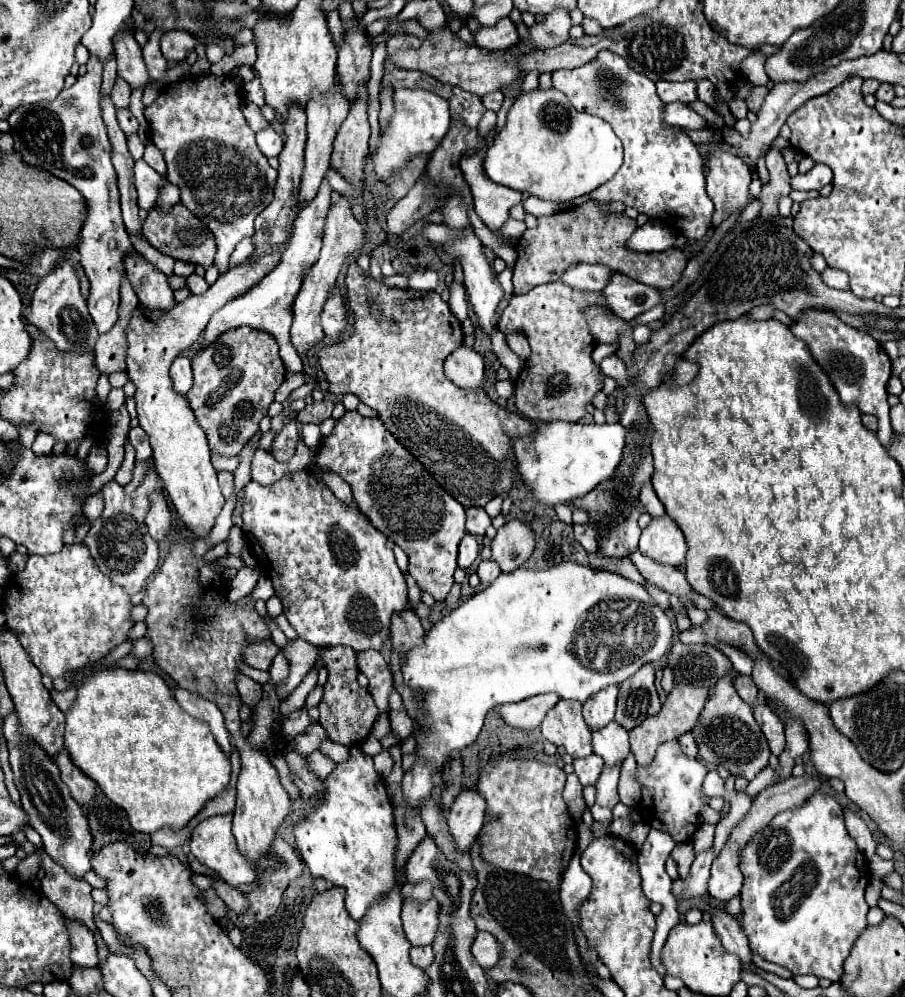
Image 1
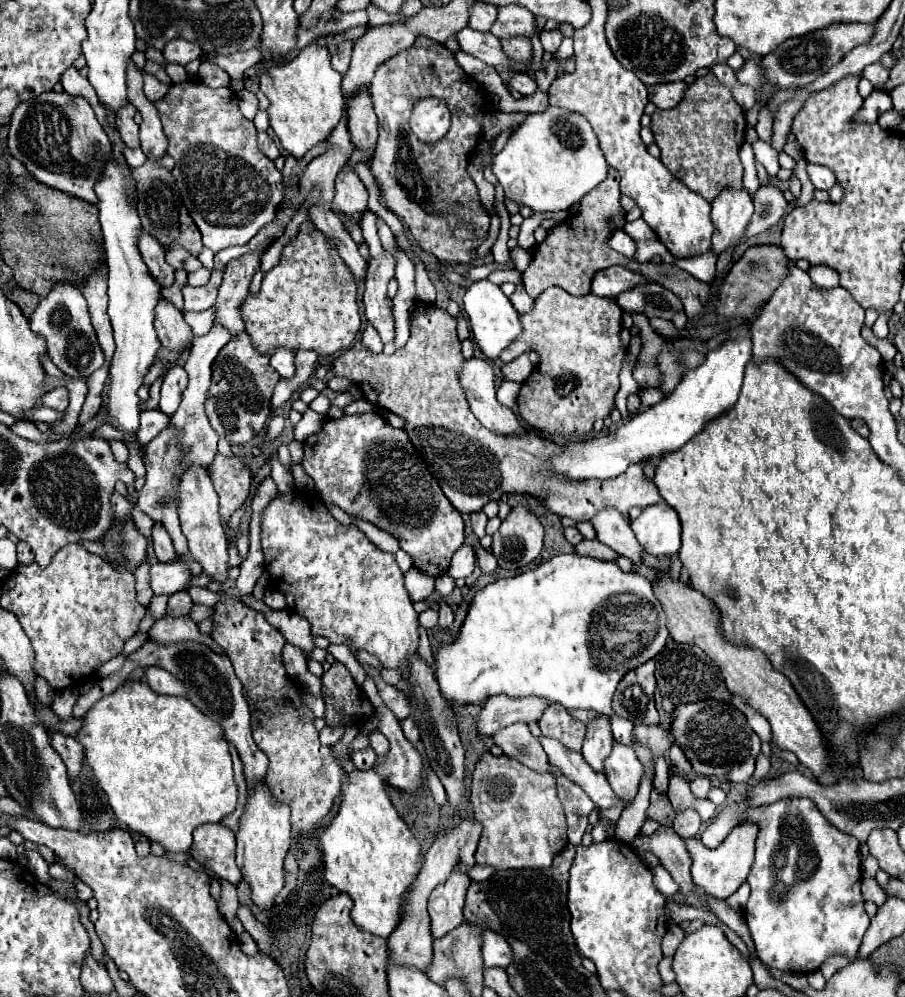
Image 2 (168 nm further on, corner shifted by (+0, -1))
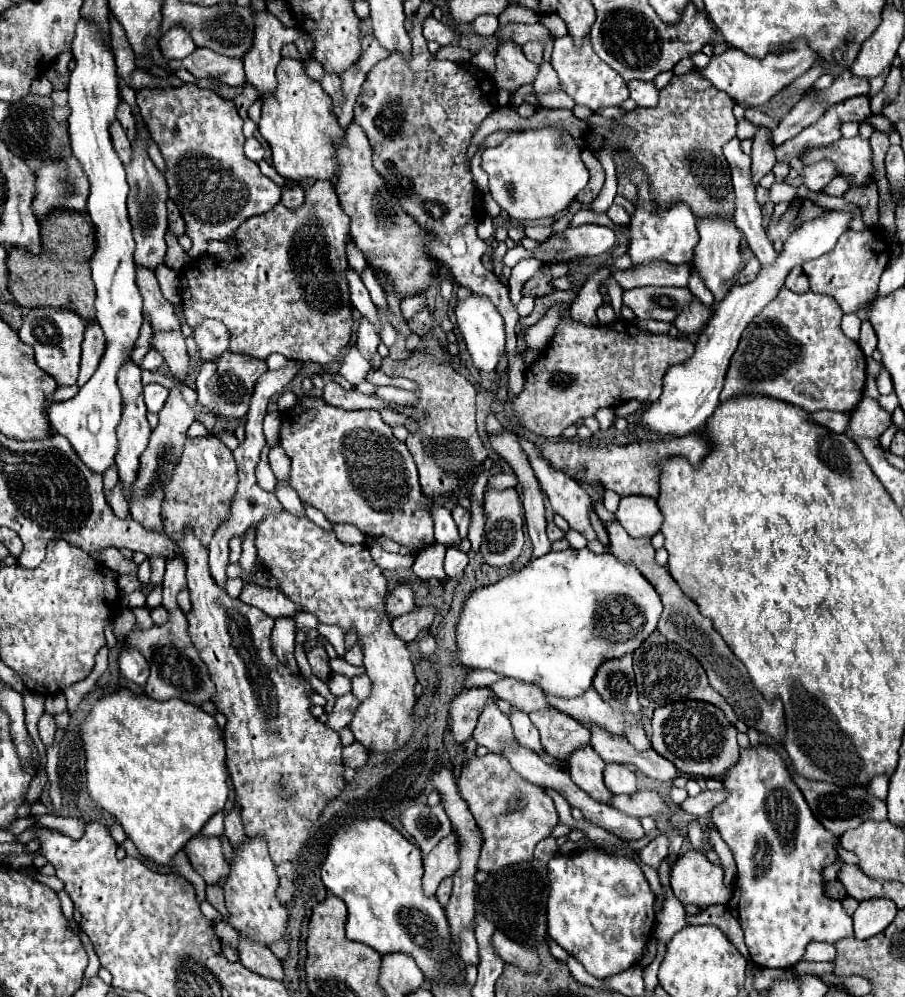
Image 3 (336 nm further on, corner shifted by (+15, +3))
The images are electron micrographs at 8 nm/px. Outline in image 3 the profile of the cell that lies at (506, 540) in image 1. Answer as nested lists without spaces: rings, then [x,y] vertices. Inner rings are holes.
[[[515,489],[485,491],[485,535],[481,543],[481,555],[491,567],[501,567],[513,563],[523,549],[523,511]]]

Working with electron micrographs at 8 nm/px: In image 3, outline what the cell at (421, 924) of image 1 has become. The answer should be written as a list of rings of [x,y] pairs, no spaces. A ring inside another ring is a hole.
[[[451,833],[423,859],[423,893],[435,897],[439,883],[457,871],[457,837]]]

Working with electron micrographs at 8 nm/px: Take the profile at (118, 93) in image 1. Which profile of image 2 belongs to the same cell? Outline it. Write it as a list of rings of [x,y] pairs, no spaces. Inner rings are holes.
[[[126,105],[118,111],[116,115],[116,127],[118,127],[118,133],[122,137],[122,141],[126,143],[126,147],[130,149],[136,149],[140,147],[140,139],[138,139],[138,125],[134,121],[134,105]]]

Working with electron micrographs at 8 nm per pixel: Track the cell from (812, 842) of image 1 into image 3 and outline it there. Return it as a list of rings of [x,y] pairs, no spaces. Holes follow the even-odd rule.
[[[765,745],[741,749],[739,761],[725,773],[723,785],[729,789],[729,799],[711,811],[711,821],[723,841],[729,845],[739,869],[727,909],[735,909],[737,913],[737,921],[745,933],[745,943],[753,963],[757,967],[791,969],[803,959],[809,943],[823,941],[833,945],[853,935],[853,919],[845,913],[839,899],[825,893],[823,869],[835,861],[839,837],[827,831],[815,819],[815,815],[811,815],[811,809],[805,803],[799,787],[791,781],[783,759]]]

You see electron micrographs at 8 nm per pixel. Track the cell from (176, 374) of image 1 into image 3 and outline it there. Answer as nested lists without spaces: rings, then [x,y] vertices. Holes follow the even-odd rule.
[[[149,383],[143,387],[143,395],[145,395],[145,405],[151,413],[159,413],[165,405],[165,399],[167,399],[167,389],[159,383]]]

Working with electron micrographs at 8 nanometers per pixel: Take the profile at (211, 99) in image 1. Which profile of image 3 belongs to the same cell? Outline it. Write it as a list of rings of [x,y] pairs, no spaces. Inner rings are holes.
[[[183,83],[177,89],[139,89],[137,91],[137,105],[141,109],[141,117],[159,145],[163,159],[165,159],[165,179],[169,185],[169,199],[179,207],[187,231],[185,235],[193,241],[189,249],[191,257],[199,257],[207,251],[209,241],[225,241],[231,239],[237,227],[255,215],[267,213],[273,205],[281,199],[281,187],[265,177],[259,171],[259,165],[245,157],[243,153],[243,119],[239,117],[235,103],[231,99],[221,99],[215,91],[199,89],[193,83]]]

